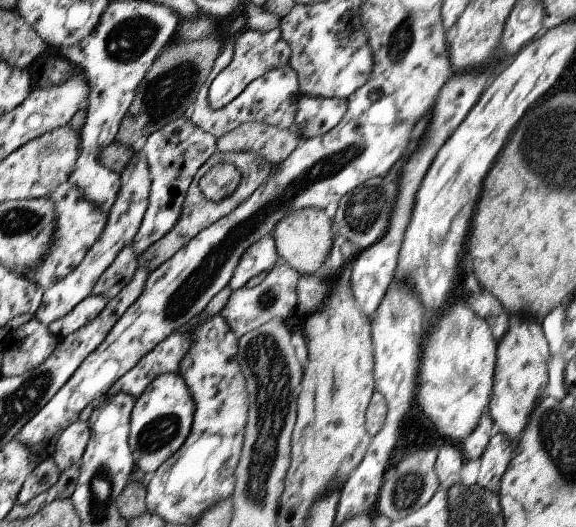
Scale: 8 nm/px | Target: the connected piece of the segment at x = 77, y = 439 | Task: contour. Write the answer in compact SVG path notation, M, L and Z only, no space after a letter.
M77 420L71 423L57 438L56 448L51 454L55 464L62 471L72 464L79 464L88 445L90 426L88 421Z

